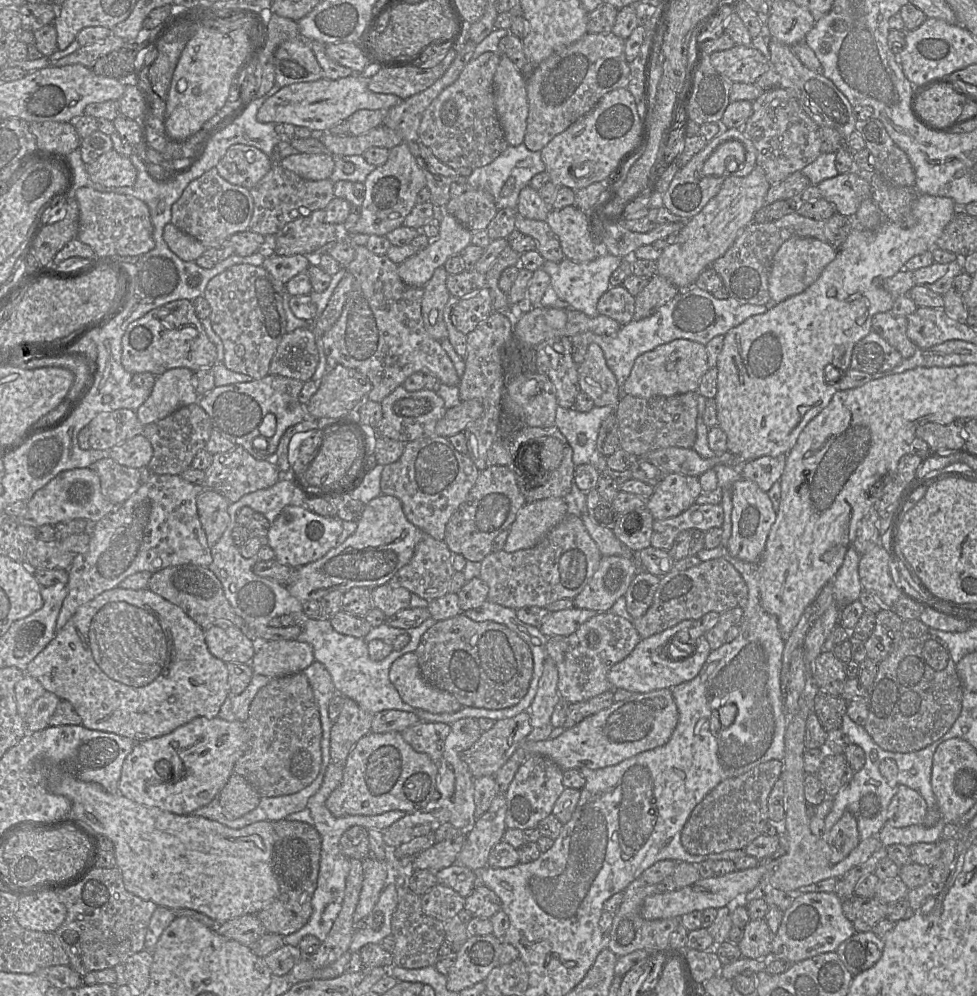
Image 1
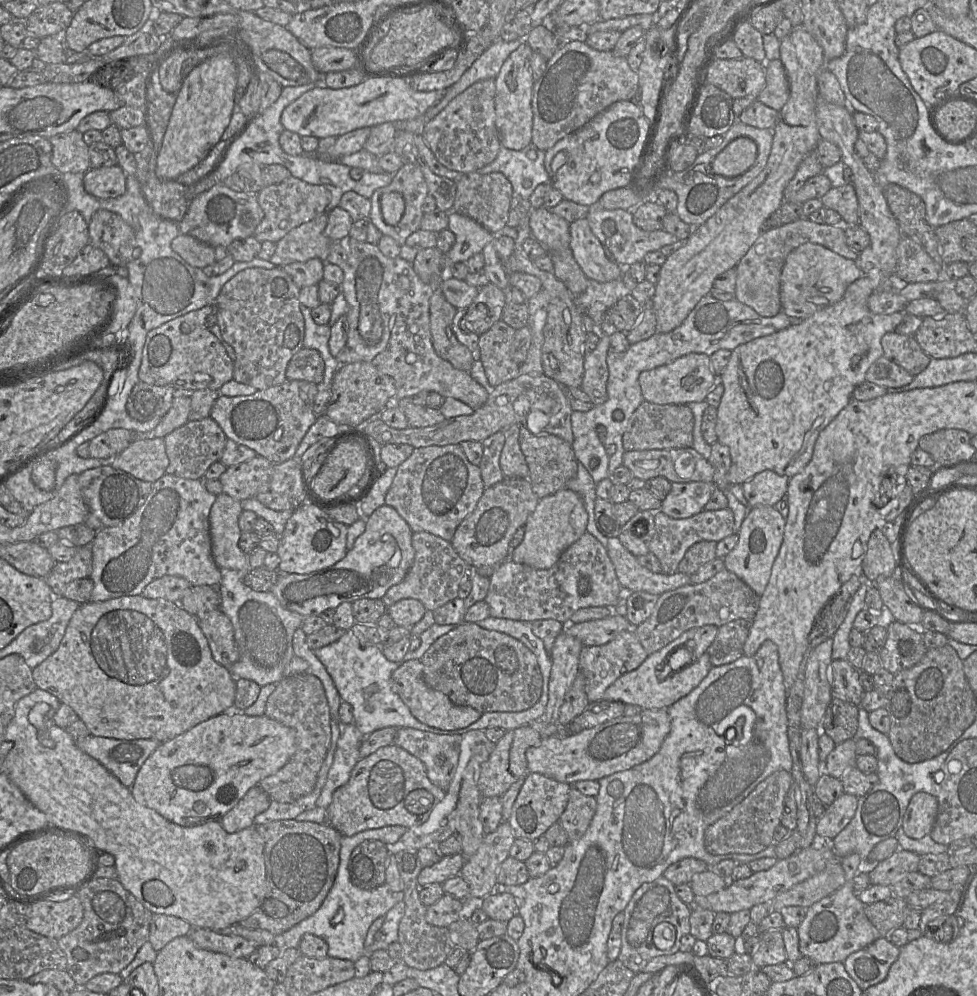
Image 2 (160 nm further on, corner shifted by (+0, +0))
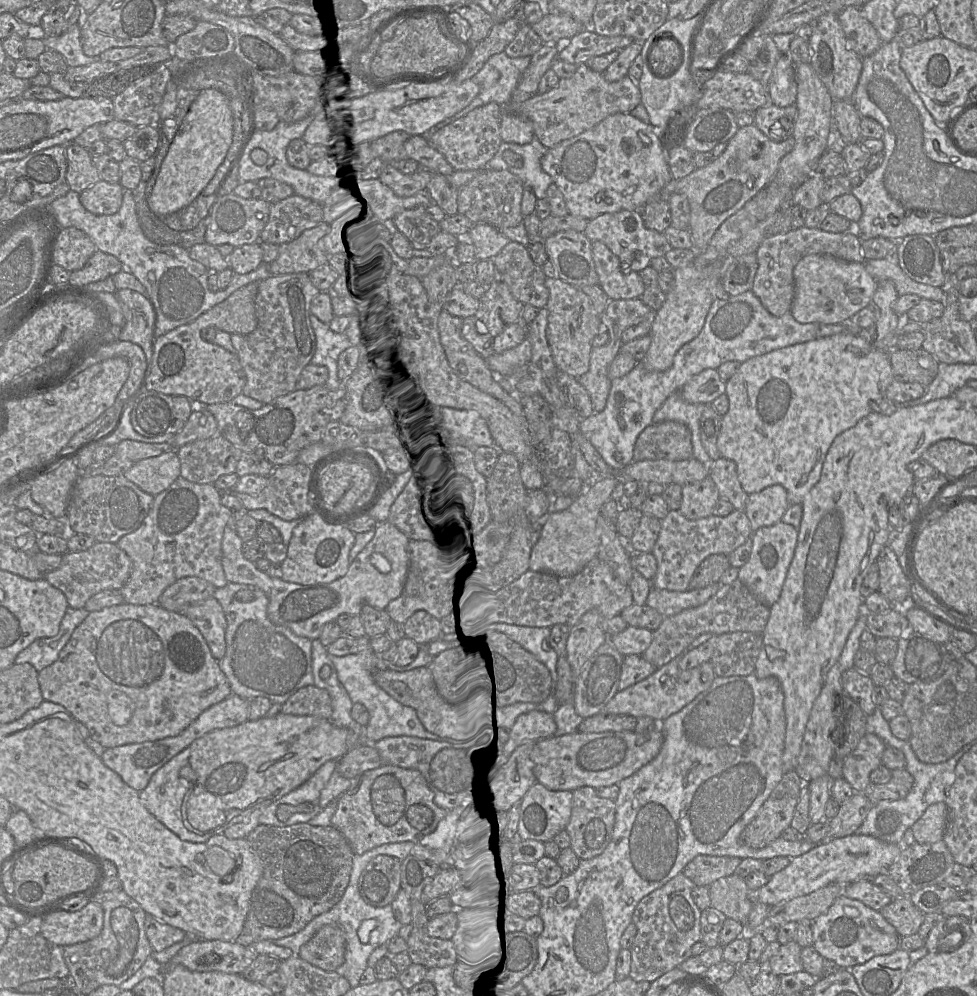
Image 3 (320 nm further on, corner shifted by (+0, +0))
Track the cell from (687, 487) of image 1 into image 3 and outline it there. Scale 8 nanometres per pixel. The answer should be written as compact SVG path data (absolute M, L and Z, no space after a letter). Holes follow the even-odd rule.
M709 477L682 487L682 503L679 512L689 520L698 520L712 515L720 495Z

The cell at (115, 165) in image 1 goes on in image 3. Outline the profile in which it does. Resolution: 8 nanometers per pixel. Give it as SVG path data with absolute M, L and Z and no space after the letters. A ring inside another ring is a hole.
M100 180L79 194L80 202L94 215L112 215L117 213L122 205L123 192L124 188L120 183Z

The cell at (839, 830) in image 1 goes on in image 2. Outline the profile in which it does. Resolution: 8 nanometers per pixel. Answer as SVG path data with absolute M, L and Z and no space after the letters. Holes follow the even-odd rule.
M852 853L841 858L845 875L844 885L806 909L806 915L797 927L799 950L802 956L818 963L844 962L852 953L857 952L881 937L876 927L865 914L865 905L861 902L853 886L853 879L858 873L860 857Z

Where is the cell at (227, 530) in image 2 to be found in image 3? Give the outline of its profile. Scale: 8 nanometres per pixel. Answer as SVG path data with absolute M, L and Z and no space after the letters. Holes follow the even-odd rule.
M234 514L225 527L222 539L222 566L228 582L254 586L263 591L269 599L268 617L276 625L286 627L294 634L310 640L319 639L324 625L336 621L341 614L360 615L364 605L376 609L386 609L390 601L398 598L405 586L409 570L409 538L388 520L379 522L375 535L367 546L349 564L347 573L333 582L317 585L302 585L275 578L260 571L255 563L243 555L243 540L236 532L236 521L239 514Z

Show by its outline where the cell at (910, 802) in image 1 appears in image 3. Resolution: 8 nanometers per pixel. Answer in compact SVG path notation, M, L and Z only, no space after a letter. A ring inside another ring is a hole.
M944 802L931 804L912 825L916 843L929 844L943 840L948 820L948 808Z

